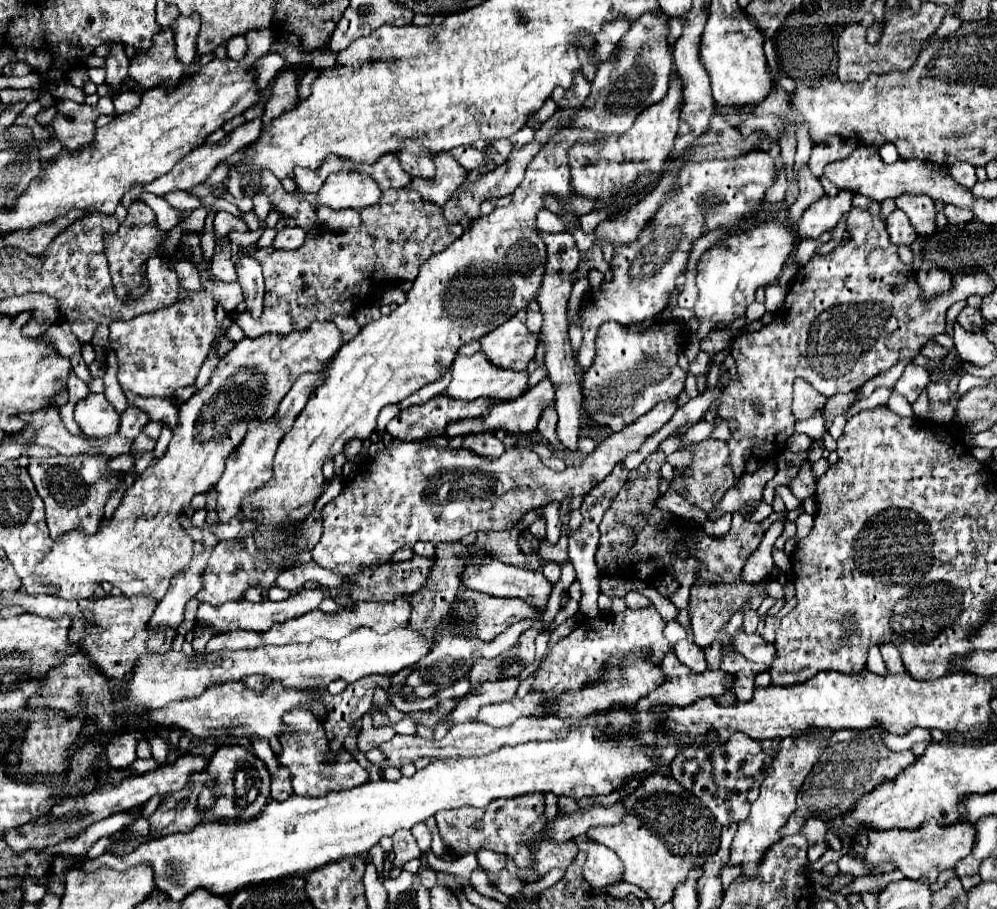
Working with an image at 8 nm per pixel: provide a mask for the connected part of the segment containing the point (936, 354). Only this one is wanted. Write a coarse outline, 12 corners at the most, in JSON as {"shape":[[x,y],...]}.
{"shape":[[928,342],[920,350],[926,358],[942,358],[948,354],[938,342]]}

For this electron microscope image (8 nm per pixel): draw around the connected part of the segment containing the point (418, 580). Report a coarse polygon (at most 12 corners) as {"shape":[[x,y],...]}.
{"shape":[[436,556],[364,570],[352,600],[408,600],[428,584]]}

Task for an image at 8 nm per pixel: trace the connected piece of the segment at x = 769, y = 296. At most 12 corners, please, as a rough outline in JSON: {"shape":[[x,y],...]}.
{"shape":[[778,284],[766,288],[766,312],[784,304],[786,290]]}

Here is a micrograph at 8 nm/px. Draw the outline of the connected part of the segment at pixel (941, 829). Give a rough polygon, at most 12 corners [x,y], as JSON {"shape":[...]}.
{"shape":[[974,824],[870,832],[854,846],[872,868],[894,862],[934,884],[974,846]]}

